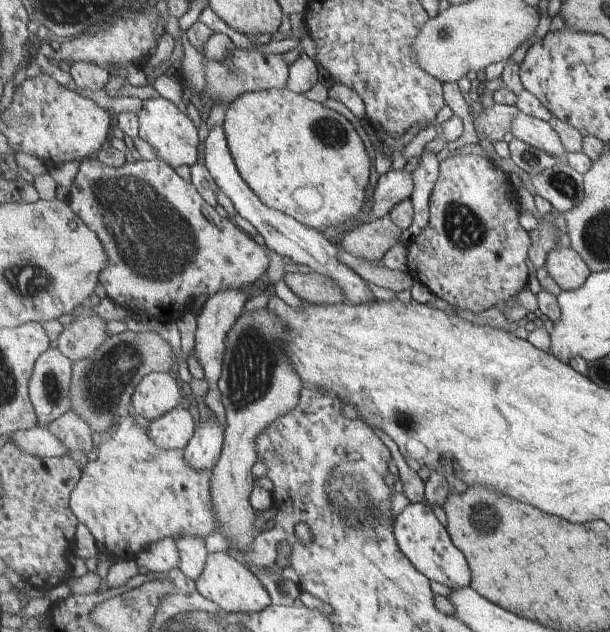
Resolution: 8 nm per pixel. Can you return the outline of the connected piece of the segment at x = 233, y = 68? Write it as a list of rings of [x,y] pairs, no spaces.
[[[236,48],[225,61],[212,60],[205,56],[204,65],[213,102],[224,102],[230,106],[242,94],[266,89],[286,89],[291,75],[291,65],[282,54],[262,54],[258,50]]]

